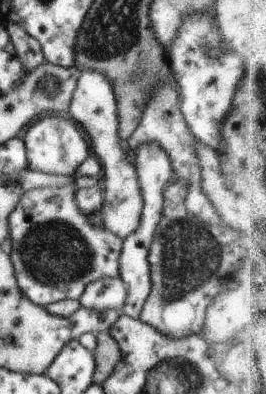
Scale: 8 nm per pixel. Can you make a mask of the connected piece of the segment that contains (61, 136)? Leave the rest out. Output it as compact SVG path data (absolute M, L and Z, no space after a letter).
M46 114L29 125L23 143L26 147L27 170L41 171L42 173L52 173L57 175L72 175L78 167L89 156L89 147L75 125L75 121L68 115Z

